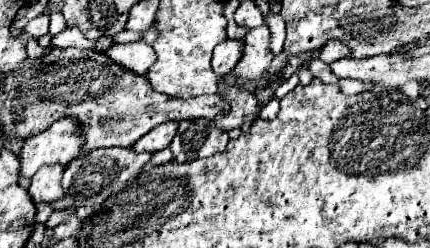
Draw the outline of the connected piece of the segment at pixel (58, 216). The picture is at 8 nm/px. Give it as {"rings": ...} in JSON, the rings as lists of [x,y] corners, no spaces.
{"rings":[[[70,208],[70,209],[61,210],[61,211],[54,211],[48,218],[45,226],[49,228],[54,228],[58,224],[62,223],[67,216],[76,214],[76,212],[77,212],[76,208]]]}

